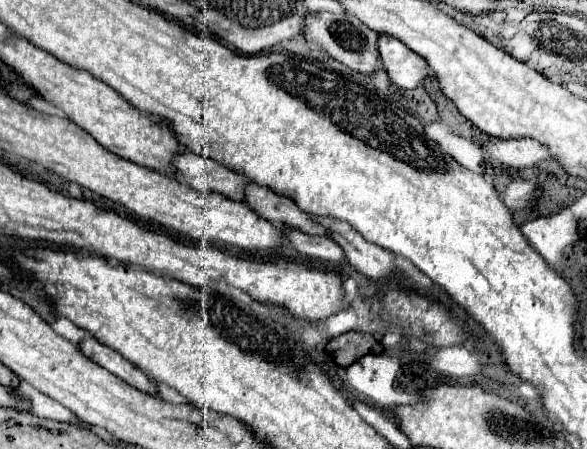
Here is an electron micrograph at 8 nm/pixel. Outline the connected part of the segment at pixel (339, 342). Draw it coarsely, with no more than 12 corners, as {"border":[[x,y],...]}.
{"border":[[360,331],[330,339],[326,353],[350,367],[366,353],[382,353],[380,341]]}

